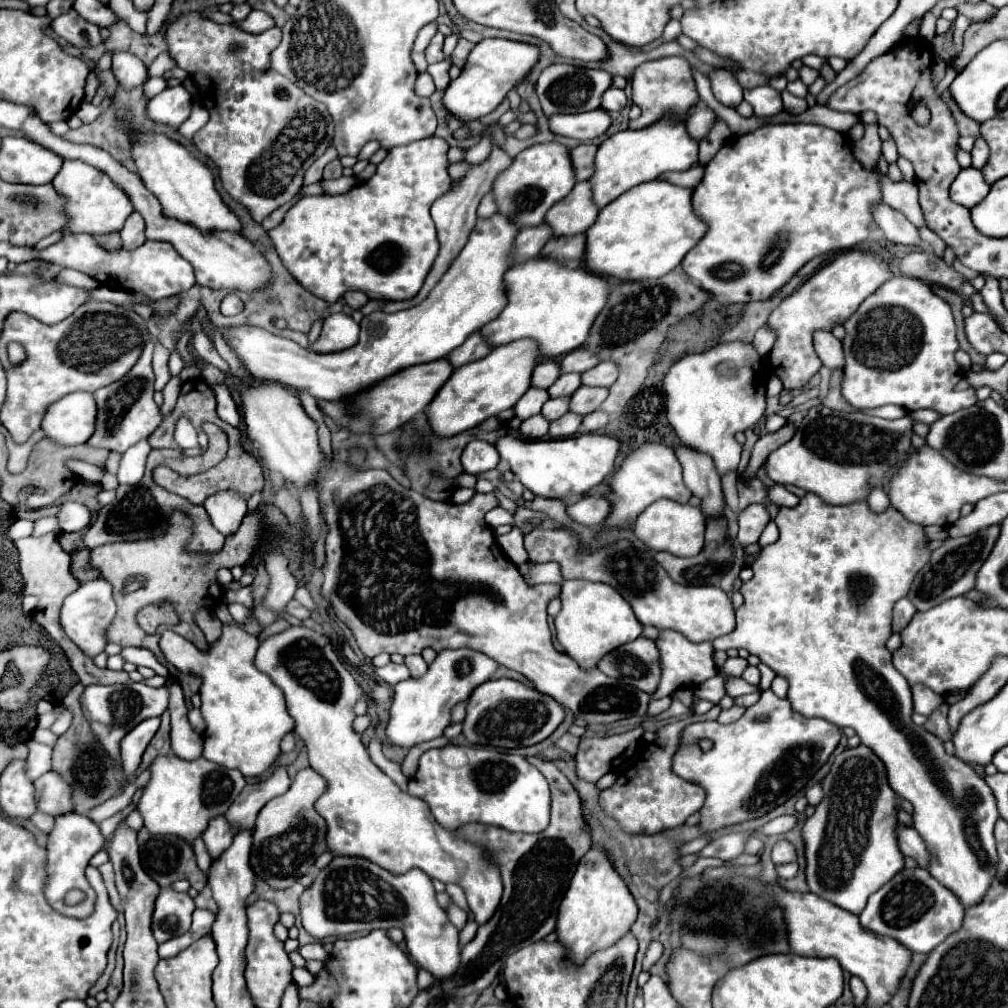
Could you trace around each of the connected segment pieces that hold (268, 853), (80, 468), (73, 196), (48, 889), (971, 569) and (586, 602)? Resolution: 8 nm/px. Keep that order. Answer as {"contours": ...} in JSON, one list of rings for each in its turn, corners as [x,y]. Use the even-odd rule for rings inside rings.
{"contours":[[[[311,767],[301,769],[291,783],[289,791],[281,797],[271,799],[257,815],[253,831],[251,867],[259,879],[269,883],[273,889],[287,889],[299,877],[311,871],[315,859],[327,849],[325,845],[325,821],[317,817],[313,803],[325,793],[327,781]]],[[[69,459],[65,463],[75,475],[79,475],[81,479],[87,479],[87,481],[101,481],[103,473],[97,469],[97,465],[91,465],[91,463],[83,463],[83,461],[77,461],[77,459]]],[[[63,161],[61,171],[53,179],[53,187],[67,197],[67,215],[71,233],[89,233],[89,235],[105,235],[111,231],[119,231],[125,219],[133,213],[133,203],[123,189],[119,189],[103,171],[83,163],[83,161]]],[[[67,813],[55,819],[55,827],[47,839],[47,885],[45,885],[45,897],[53,905],[53,909],[75,919],[83,919],[91,915],[91,909],[95,905],[95,891],[87,885],[87,879],[83,877],[83,873],[85,873],[85,867],[89,865],[89,859],[99,849],[103,849],[103,843],[105,841],[99,827],[87,815]],[[71,889],[81,889],[85,893],[85,899],[79,905],[65,905],[65,895]]],[[[991,525],[987,529],[981,529],[969,537],[949,537],[943,541],[941,547],[937,547],[929,559],[929,565],[925,565],[911,589],[909,589],[909,601],[917,607],[917,611],[927,611],[951,597],[957,597],[957,595],[965,595],[969,593],[971,589],[975,589],[975,577],[977,577],[977,571],[981,569],[981,565],[985,563],[985,559],[989,557],[995,541],[999,537],[999,525]]],[[[565,581],[561,587],[563,607],[555,617],[557,641],[561,643],[565,655],[577,661],[579,667],[593,669],[609,651],[617,649],[623,643],[629,643],[641,635],[641,625],[635,621],[631,607],[619,593],[609,585],[593,581]]]]}

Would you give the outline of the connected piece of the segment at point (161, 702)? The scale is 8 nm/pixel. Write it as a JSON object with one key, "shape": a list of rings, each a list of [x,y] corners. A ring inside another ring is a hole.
{"shape":[[[125,683],[125,685],[89,685],[81,697],[81,705],[87,709],[85,713],[89,715],[91,721],[91,731],[101,743],[103,751],[121,765],[121,755],[119,755],[119,745],[121,739],[141,721],[149,717],[159,717],[169,703],[169,689],[153,689],[147,687],[145,683]]]}

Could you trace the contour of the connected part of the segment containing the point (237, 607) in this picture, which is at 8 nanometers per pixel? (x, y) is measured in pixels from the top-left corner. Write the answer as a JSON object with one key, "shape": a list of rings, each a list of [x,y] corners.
{"shape":[[[241,603],[228,604],[228,610],[232,618],[239,624],[242,624],[248,615],[248,609]]]}

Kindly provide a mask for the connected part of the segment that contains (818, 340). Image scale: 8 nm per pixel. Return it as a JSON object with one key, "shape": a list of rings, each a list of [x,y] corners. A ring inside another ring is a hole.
{"shape":[[[819,331],[819,333],[815,333],[813,341],[815,341],[815,351],[817,351],[821,363],[829,371],[843,369],[845,357],[843,357],[843,347],[841,347],[839,339],[835,339],[829,331]]]}

